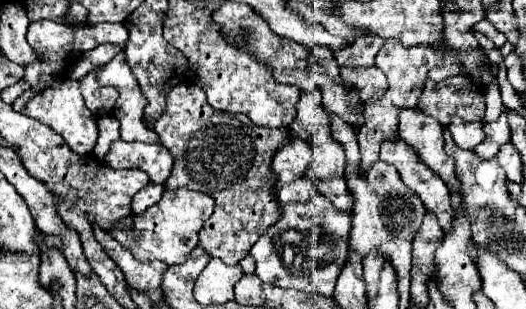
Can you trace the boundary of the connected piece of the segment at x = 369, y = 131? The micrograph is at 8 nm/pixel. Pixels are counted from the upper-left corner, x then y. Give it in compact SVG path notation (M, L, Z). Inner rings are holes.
M387 39L381 51L377 53L375 65L385 73L389 81L389 89L381 99L371 99L371 103L365 105L365 125L357 131L357 141L359 141L359 151L361 151L361 163L359 163L359 173L367 173L375 161L379 161L379 147L385 141L399 139L399 111L401 109L417 109L415 103L423 91L423 83L427 79L443 81L447 77L459 75L459 63L455 55L451 53L441 53L431 47L411 47L405 49L399 39Z

